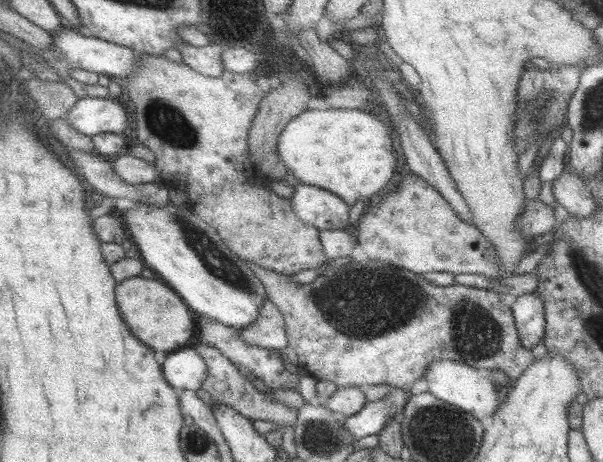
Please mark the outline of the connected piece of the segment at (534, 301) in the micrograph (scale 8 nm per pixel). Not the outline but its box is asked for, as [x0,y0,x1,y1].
[510,292,544,349]

